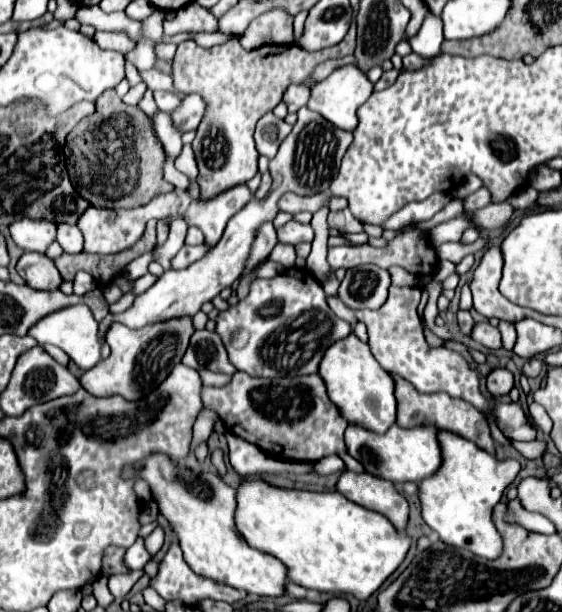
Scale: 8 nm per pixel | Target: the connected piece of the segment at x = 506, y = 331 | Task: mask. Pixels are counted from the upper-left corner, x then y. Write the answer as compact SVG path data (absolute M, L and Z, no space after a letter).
M499 322L499 332L501 332L501 336L503 336L503 348L505 348L505 350L513 350L515 338L517 338L517 334L515 334L515 324L511 324L511 322Z

